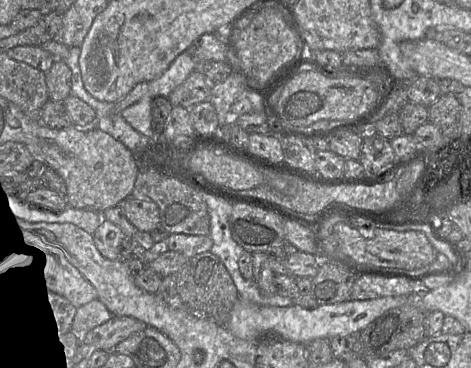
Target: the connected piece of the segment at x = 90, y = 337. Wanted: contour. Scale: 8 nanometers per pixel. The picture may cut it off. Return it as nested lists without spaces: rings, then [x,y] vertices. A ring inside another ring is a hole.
[[[112,317],[106,323],[97,326],[82,336],[84,348],[113,351],[130,335],[142,331],[148,325],[133,317]]]

